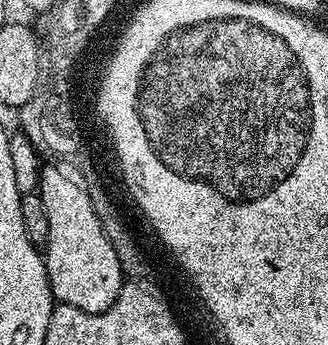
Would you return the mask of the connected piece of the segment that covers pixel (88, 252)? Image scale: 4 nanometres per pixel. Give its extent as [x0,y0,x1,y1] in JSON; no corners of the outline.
[39,166,126,314]

